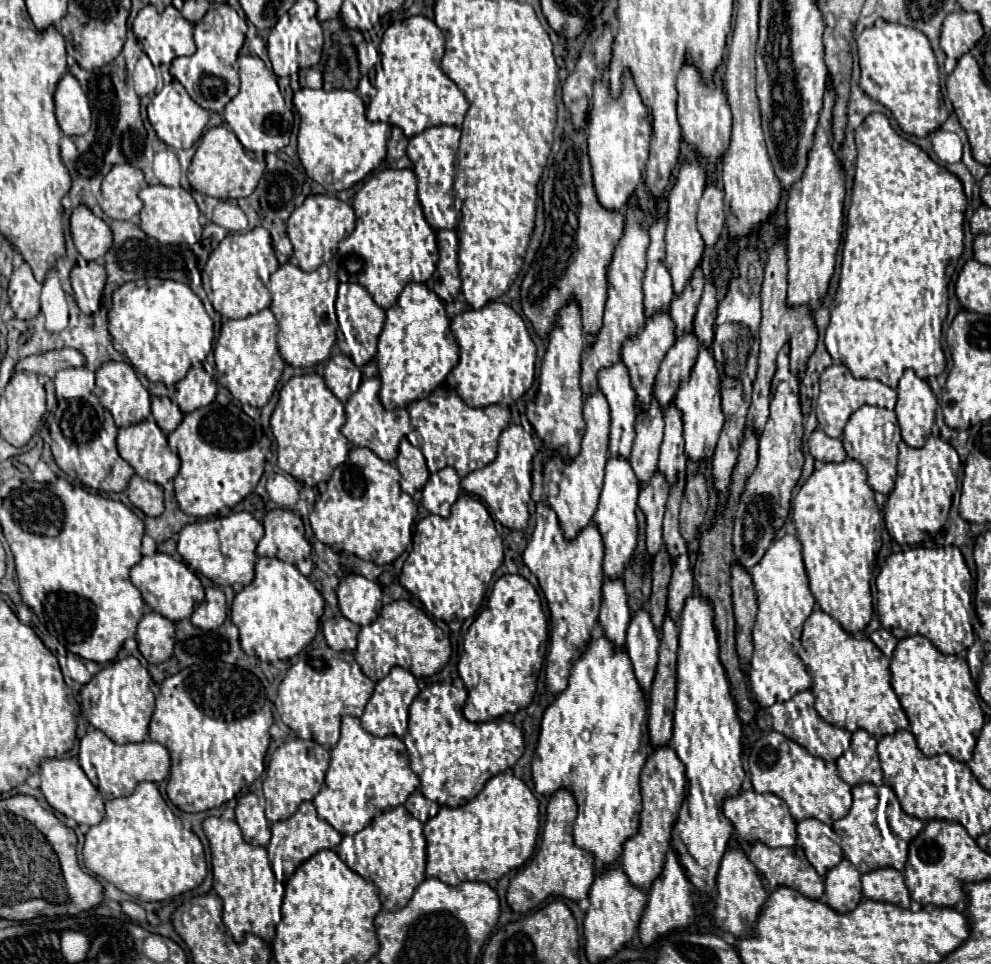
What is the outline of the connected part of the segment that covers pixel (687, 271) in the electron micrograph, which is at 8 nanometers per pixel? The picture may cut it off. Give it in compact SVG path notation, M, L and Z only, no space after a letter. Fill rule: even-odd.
M686 163L680 167L676 185L670 189L668 195L668 225L666 225L666 269L672 275L672 287L674 295L680 295L688 281L692 279L692 273L696 267L700 267L702 253L704 253L704 241L696 229L696 211L698 211L698 201L704 193L706 187L706 175L704 169L698 163Z

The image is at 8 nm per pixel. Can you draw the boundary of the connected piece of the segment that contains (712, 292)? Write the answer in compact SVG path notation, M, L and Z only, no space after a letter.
M712 283L704 285L704 295L700 299L698 305L698 313L694 317L694 333L700 341L700 345L712 345L714 339L714 321L716 321L716 309L718 309L718 301L716 301L716 289Z

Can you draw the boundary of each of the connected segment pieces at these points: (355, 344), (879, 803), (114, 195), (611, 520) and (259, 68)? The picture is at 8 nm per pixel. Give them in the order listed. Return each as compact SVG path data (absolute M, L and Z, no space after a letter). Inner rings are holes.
M342 283L338 287L338 299L336 299L336 316L338 320L338 332L340 335L337 344L343 354L352 357L356 367L364 367L370 363L376 355L376 341L384 327L386 313L382 307L378 307L370 293L358 285L358 283Z
M862 783L852 787L852 797L854 803L850 813L832 825L832 829L842 839L840 847L844 851L844 857L852 861L852 865L862 875L882 867L894 867L902 871L908 859L908 845L924 829L924 823L916 817L908 817L902 811L896 793L892 793L888 785L878 787L872 783Z
M114 165L104 177L98 203L102 211L118 221L130 221L140 213L140 189L146 187L144 173L132 165Z
M610 457L606 463L606 477L604 487L600 493L598 511L594 513L594 525L598 527L602 541L604 541L604 577L606 579L622 579L620 573L624 573L624 565L632 561L632 549L636 549L636 501L638 501L638 479L634 477L634 471L626 459Z
M240 55L238 57L238 71L240 71L240 91L238 95L226 105L224 117L242 143L244 149L254 153L274 153L288 145L293 116L293 91L289 85L289 78L281 79L275 75L271 68L268 68L260 57L256 55ZM285 80L284 86L281 85Z

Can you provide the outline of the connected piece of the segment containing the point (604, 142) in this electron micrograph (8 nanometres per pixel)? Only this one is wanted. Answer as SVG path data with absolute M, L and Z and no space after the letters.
M624 75L624 91L620 99L612 99L608 87L602 81L596 81L588 123L588 155L592 161L596 197L600 197L600 201L604 201L608 209L622 211L634 189L642 181L642 171L648 161L650 139L652 125L648 121L646 107L634 87L634 81Z

